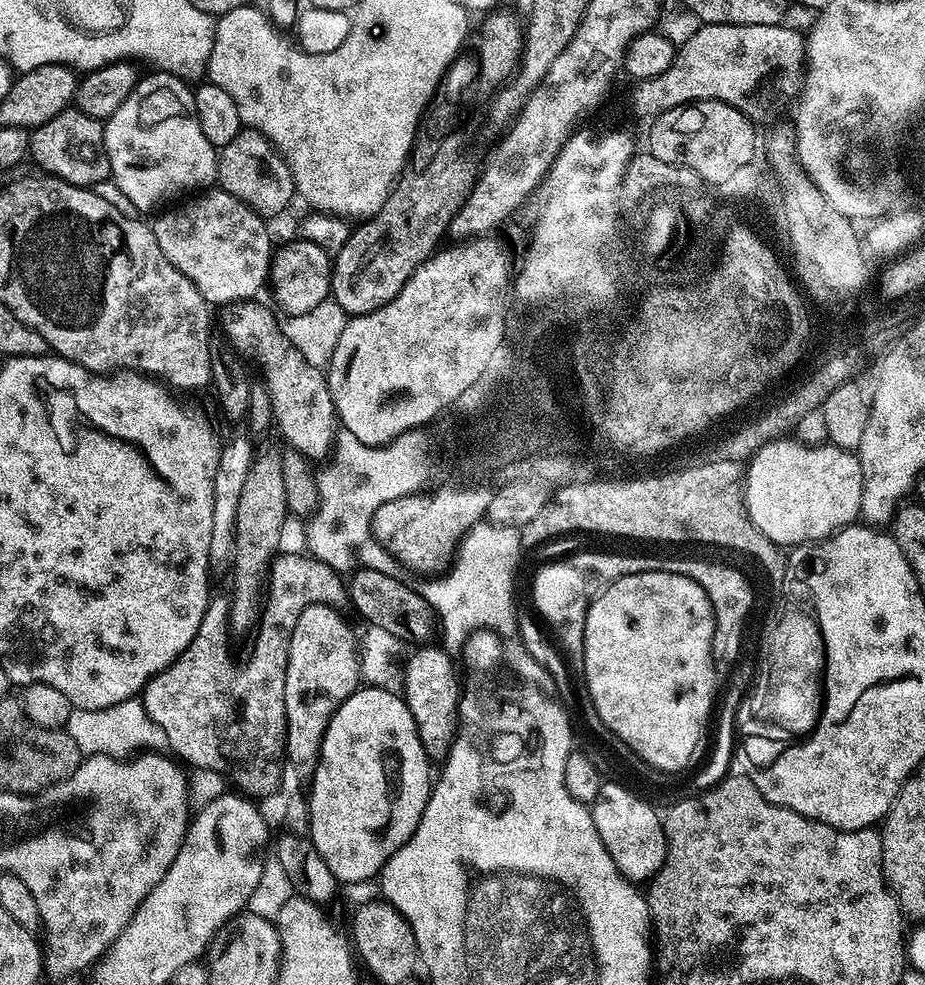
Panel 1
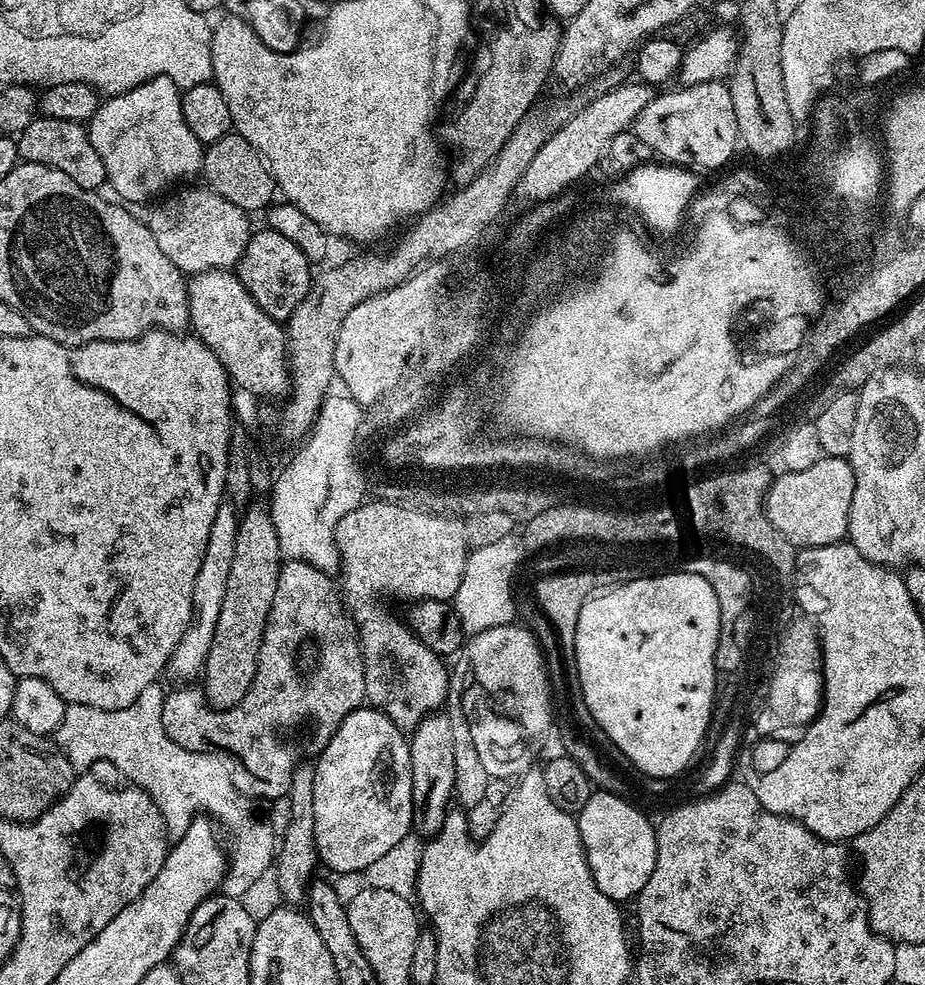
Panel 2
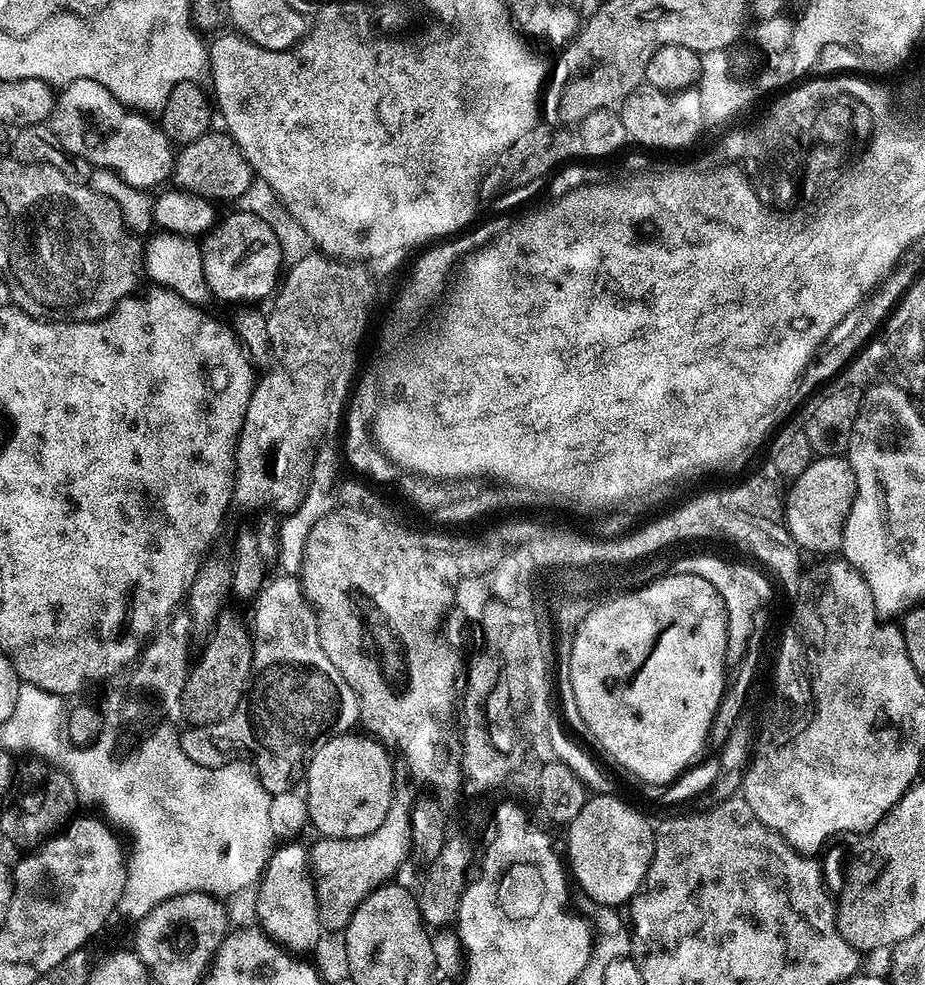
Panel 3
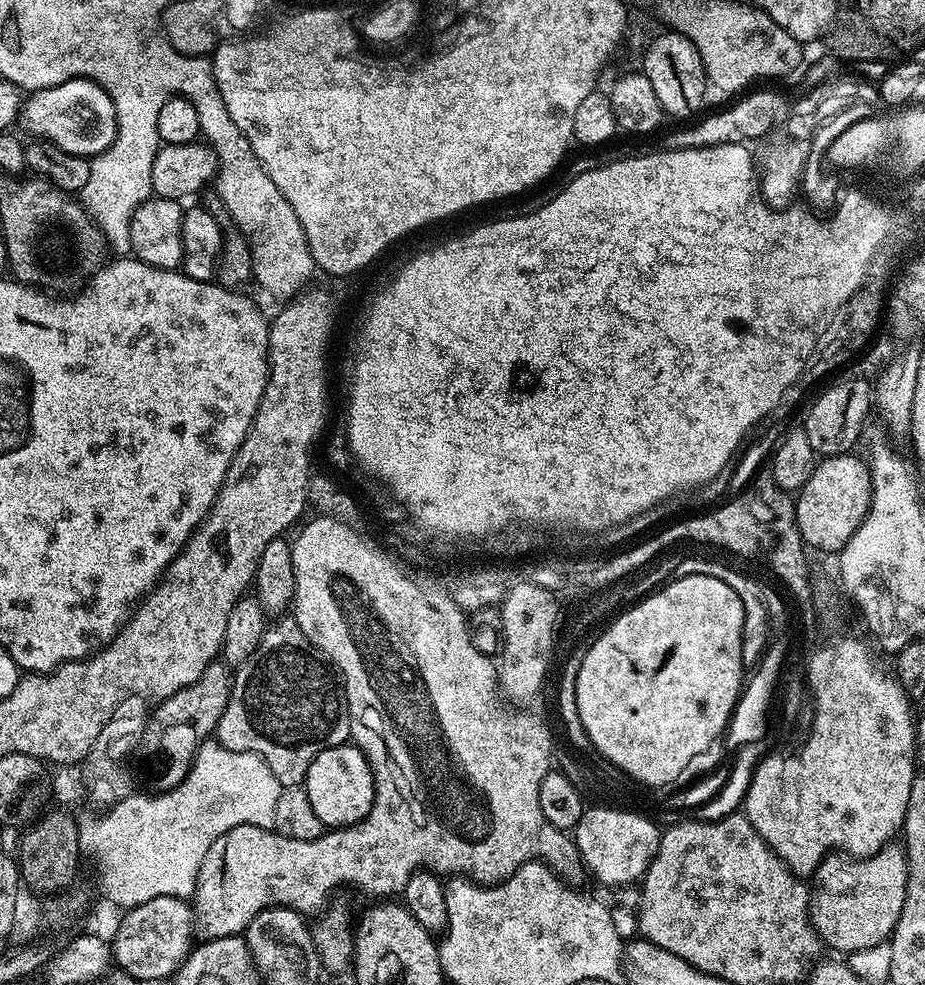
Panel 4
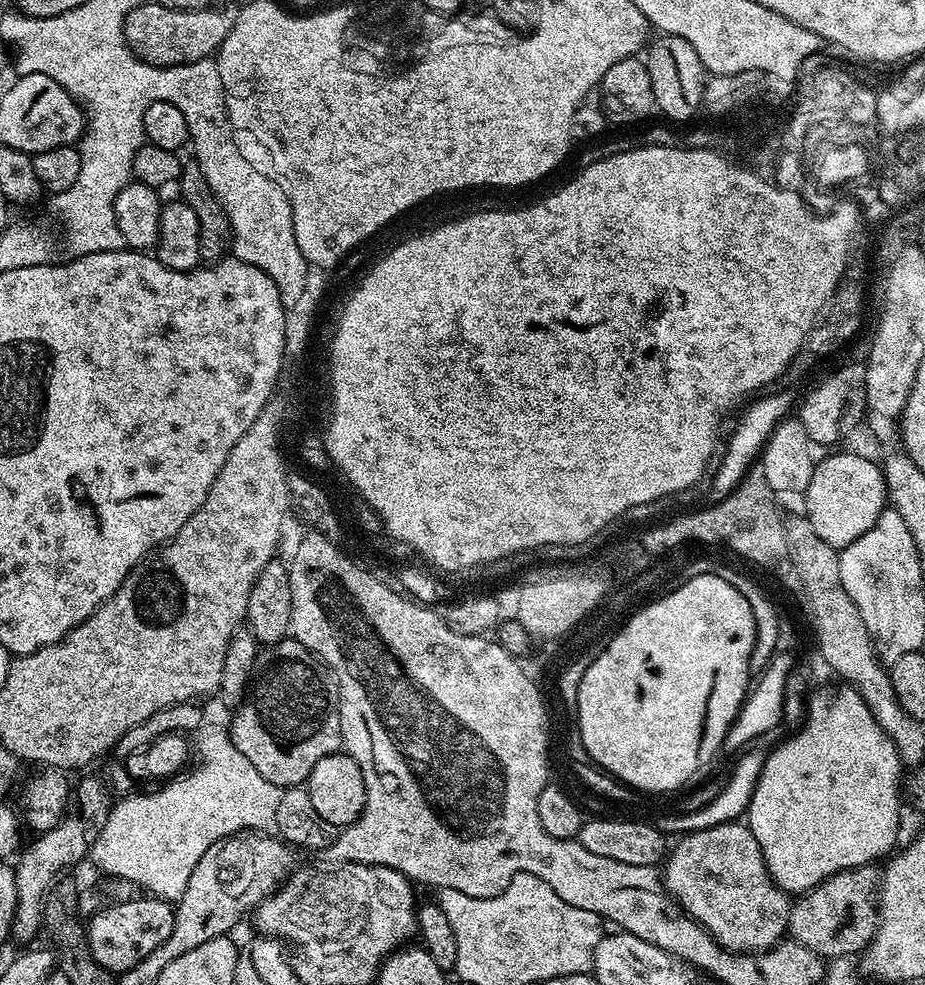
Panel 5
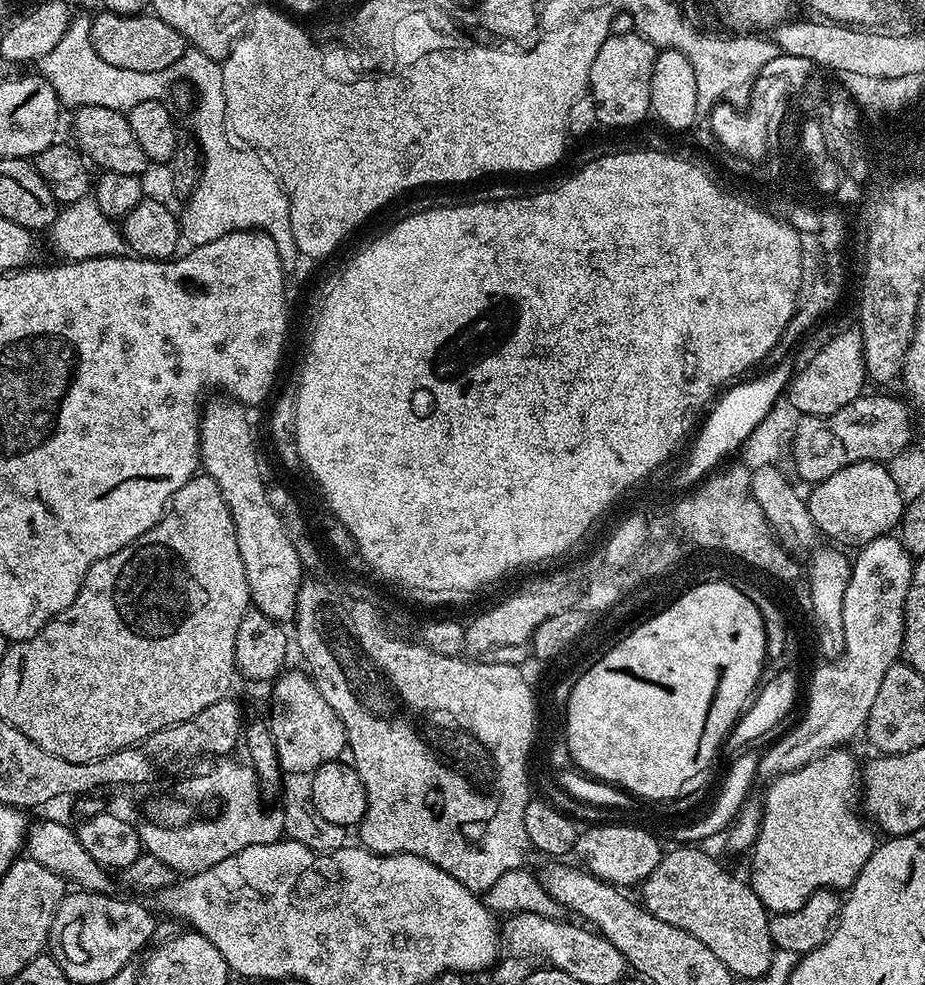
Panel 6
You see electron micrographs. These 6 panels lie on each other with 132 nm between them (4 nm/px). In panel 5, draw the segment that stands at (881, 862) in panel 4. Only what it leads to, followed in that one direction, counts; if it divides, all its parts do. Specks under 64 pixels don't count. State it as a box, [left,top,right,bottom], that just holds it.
[787,864,878,958]

